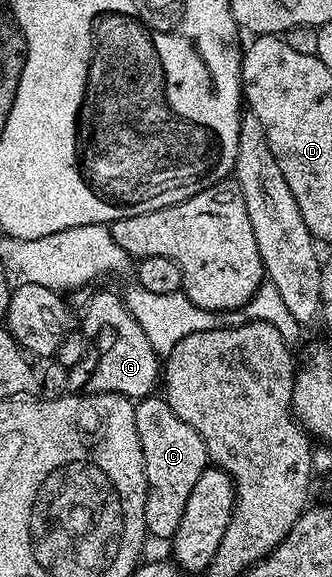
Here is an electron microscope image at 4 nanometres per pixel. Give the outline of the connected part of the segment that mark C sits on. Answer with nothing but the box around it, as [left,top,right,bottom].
[134,395,210,543]

